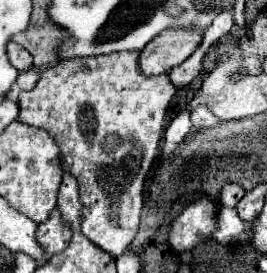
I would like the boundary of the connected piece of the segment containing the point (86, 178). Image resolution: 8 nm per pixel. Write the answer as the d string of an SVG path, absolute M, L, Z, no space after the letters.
M118 51L60 61L42 73L32 91L22 91L18 97L20 111L16 121L44 129L58 143L62 171L74 175L80 185L80 199L84 203L82 233L112 257L128 249L138 233L144 179L158 155L166 113L176 91L168 75L142 77L138 71L138 55L136 51Z

